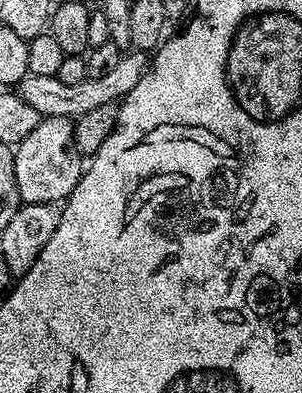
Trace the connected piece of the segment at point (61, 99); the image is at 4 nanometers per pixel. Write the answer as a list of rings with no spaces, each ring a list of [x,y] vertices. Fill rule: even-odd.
[[[142,52],[123,53],[120,64],[116,64],[112,72],[96,78],[85,78],[80,84],[63,84],[60,79],[52,76],[36,76],[29,73],[23,82],[18,83],[16,93],[19,98],[28,104],[31,111],[42,117],[64,116],[71,120],[77,120],[84,116],[84,112],[93,112],[95,108],[101,108],[104,104],[118,104],[126,97],[136,84],[140,84],[140,76],[144,76],[148,69],[148,58]]]

